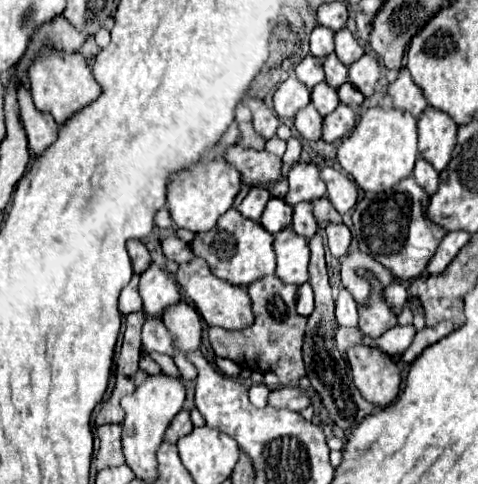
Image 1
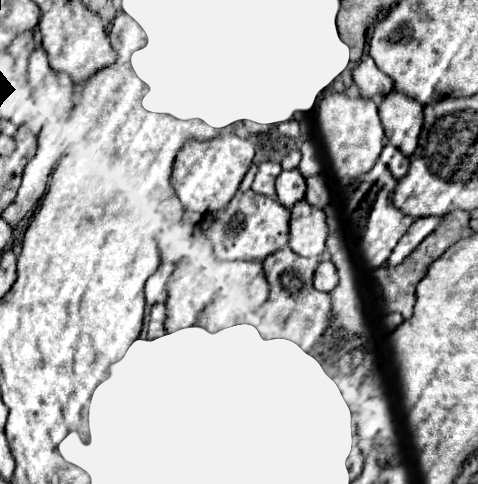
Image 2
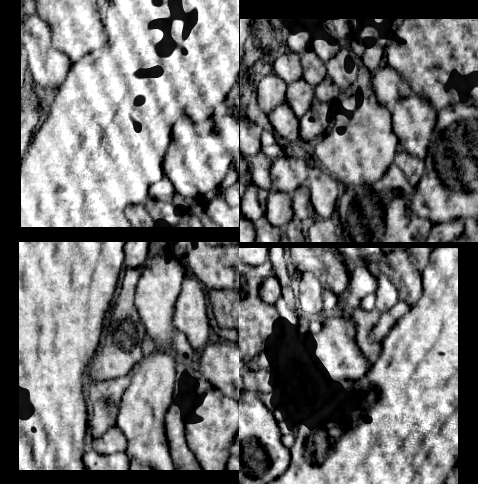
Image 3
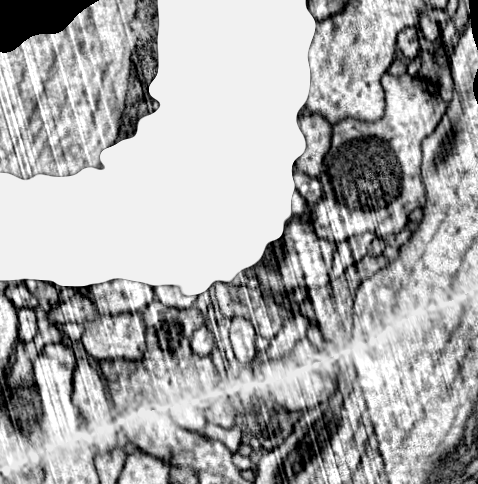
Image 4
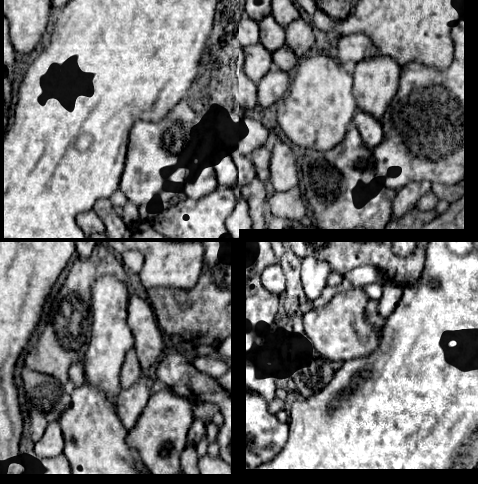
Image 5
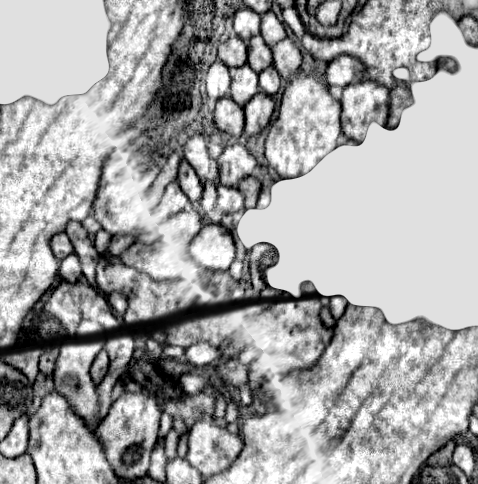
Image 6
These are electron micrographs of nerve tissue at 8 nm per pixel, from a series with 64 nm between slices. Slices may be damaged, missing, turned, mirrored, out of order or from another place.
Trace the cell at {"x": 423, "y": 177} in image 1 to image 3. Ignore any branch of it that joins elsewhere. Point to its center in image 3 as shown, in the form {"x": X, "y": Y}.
{"x": 414, "y": 168}

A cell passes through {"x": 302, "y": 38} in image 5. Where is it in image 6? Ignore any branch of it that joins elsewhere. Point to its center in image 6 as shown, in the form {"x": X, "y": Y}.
{"x": 288, "y": 59}

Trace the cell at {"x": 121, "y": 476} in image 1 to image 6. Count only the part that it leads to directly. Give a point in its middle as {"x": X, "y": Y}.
{"x": 17, "y": 442}

